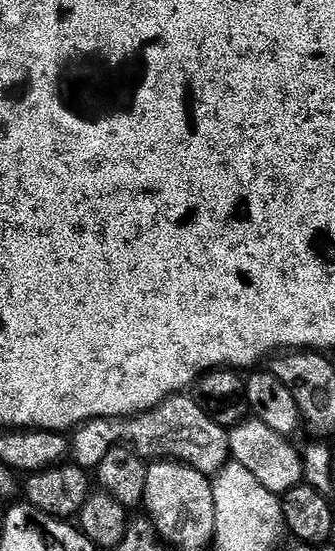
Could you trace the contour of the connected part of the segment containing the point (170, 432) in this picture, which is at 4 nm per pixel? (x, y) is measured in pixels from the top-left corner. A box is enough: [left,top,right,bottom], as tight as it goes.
[72,394,230,477]

